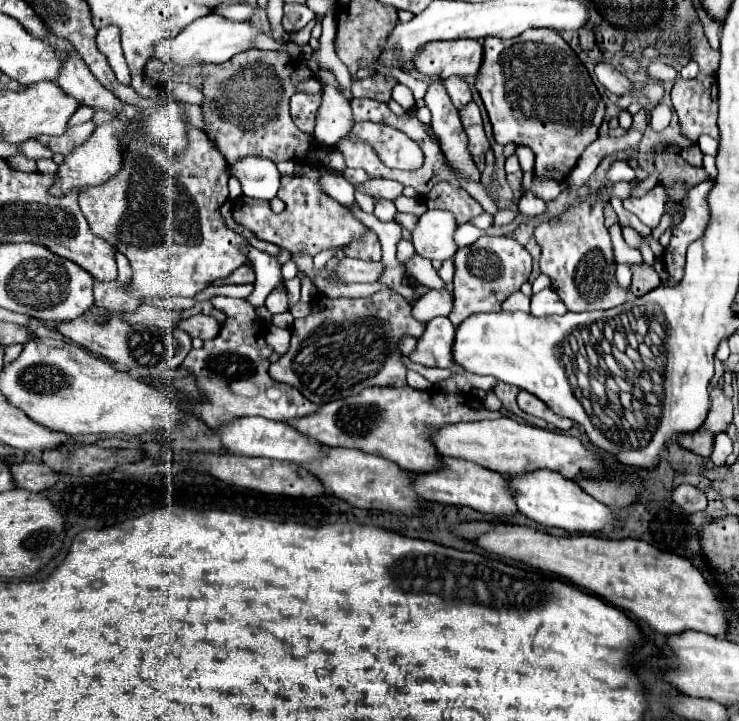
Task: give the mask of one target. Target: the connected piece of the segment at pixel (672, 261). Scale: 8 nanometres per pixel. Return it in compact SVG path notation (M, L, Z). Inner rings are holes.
M703 181L689 189L687 197L681 201L683 219L679 225L671 229L671 243L669 251L665 249L663 261L675 281L681 281L683 267L685 267L685 251L691 241L701 237L705 231L705 221L709 219L709 207L705 205L705 193L713 187L713 181ZM669 255L669 257L667 257ZM669 259L669 261L667 261Z

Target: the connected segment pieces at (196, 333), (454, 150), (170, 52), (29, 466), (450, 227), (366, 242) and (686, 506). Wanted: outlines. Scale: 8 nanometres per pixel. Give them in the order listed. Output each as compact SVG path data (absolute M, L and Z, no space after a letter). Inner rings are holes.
M193 315L189 319L179 321L177 327L185 329L191 337L201 337L201 339L213 339L221 331L221 325L213 315Z
M437 79L429 83L429 89L425 93L425 103L433 115L431 127L437 133L441 141L441 149L445 157L459 167L465 175L469 175L473 181L479 181L479 169L475 167L471 155L467 153L467 137L459 121L459 113L453 107L449 93L443 85L443 79Z
M209 13L197 21L193 21L185 31L181 31L177 37L169 41L157 43L155 57L163 61L173 61L179 65L193 65L193 63L223 63L229 61L233 55L253 49L255 37L263 35L259 27L255 27L249 21L231 21L227 17L221 17L217 13Z
M25 461L25 463L17 463L17 465L9 465L9 471L13 475L15 485L21 489L27 489L27 491L43 491L59 479L59 475L49 471L49 467L43 463Z
M425 211L411 231L411 243L415 245L415 253L429 261L451 259L457 251L453 241L455 227L457 223L451 213Z
M369 231L361 241L355 241L353 245L345 247L347 257L355 259L367 259L367 261L381 261L381 243L373 231Z
M679 485L673 491L673 503L683 509L683 513L693 515L697 511L703 511L707 507L705 493L693 485Z

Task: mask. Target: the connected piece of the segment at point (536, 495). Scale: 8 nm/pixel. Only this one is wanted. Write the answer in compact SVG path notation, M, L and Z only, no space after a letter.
M535 469L525 475L517 475L509 479L509 493L513 495L519 511L545 527L561 527L567 533L599 533L611 527L617 527L619 521L607 509L607 505L599 503L591 495L587 495L577 483L561 477L549 469Z

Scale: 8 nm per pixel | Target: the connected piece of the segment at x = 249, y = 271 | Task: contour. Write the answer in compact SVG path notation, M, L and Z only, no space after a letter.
M242 265L234 271L226 279L220 279L212 283L212 285L222 286L222 285L242 285L247 283L254 283L255 281L255 272L252 267L248 265Z

